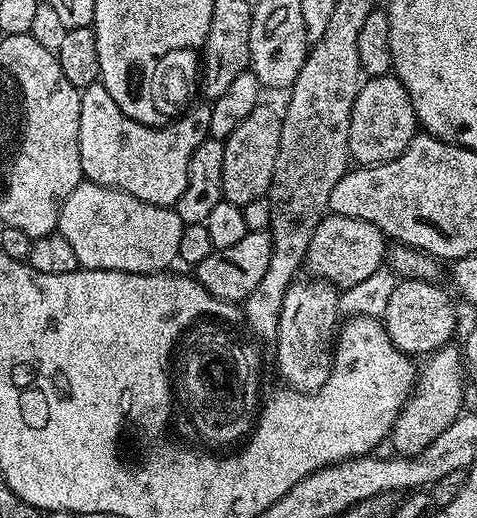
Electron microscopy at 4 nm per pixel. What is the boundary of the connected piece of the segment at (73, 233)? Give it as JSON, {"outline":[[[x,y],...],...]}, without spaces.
{"outline":[[[83,179],[76,191],[64,199],[64,207],[60,207],[60,219],[57,232],[68,239],[68,243],[76,250],[76,259],[83,269],[111,269],[125,273],[161,273],[175,264],[183,223],[173,208],[165,205],[144,203],[132,195],[119,189],[109,189]]]}

